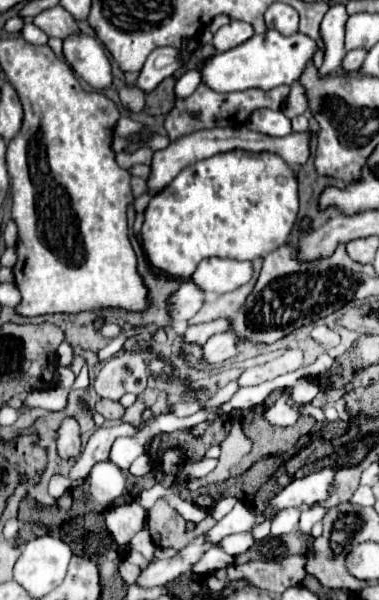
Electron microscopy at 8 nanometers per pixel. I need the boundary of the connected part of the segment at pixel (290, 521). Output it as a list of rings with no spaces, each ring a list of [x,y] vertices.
[[[287,508],[283,510],[271,524],[271,536],[281,536],[281,534],[287,534],[287,532],[293,532],[297,530],[297,524],[299,524],[299,510],[297,508]]]

